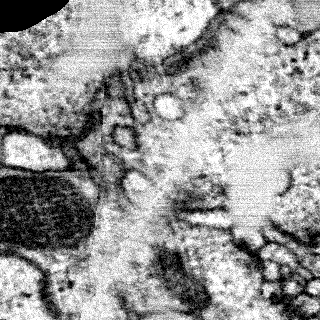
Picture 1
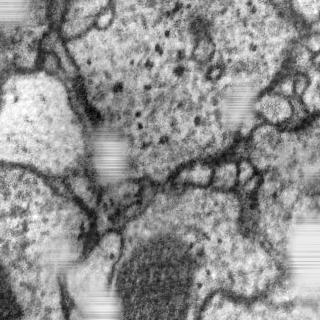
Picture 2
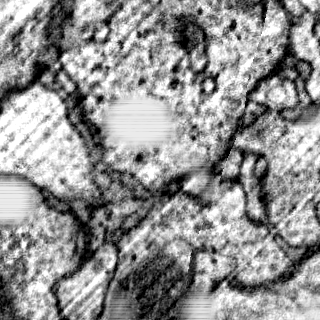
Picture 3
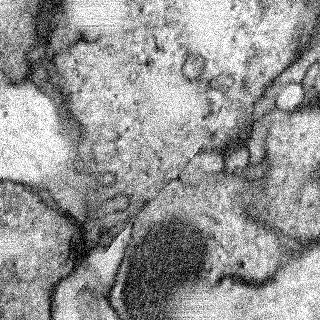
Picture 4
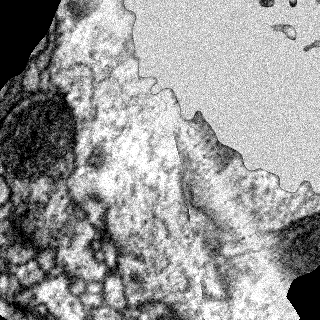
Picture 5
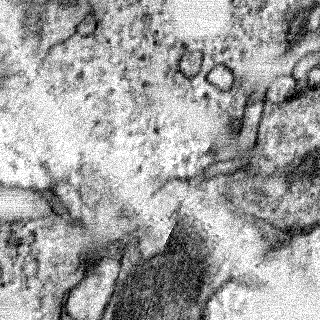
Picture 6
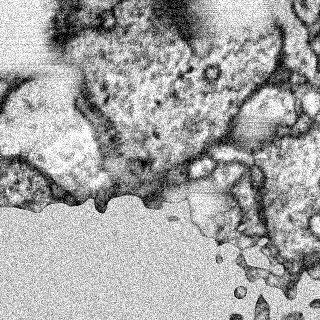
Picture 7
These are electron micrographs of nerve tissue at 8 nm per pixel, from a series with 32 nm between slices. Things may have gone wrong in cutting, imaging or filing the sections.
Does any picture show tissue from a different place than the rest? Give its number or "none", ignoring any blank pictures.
5

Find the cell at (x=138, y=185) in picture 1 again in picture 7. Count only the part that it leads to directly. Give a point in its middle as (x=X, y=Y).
(x=199, y=168)

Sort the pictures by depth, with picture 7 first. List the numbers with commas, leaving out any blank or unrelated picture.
7, 3, 2, 4, 6, 1

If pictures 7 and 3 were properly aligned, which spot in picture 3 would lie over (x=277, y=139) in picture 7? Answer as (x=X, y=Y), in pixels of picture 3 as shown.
(x=282, y=126)

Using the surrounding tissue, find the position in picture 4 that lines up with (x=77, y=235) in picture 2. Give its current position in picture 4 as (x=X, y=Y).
(x=66, y=250)

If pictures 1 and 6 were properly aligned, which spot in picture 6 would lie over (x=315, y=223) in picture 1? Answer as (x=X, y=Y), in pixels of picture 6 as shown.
(x=288, y=21)

